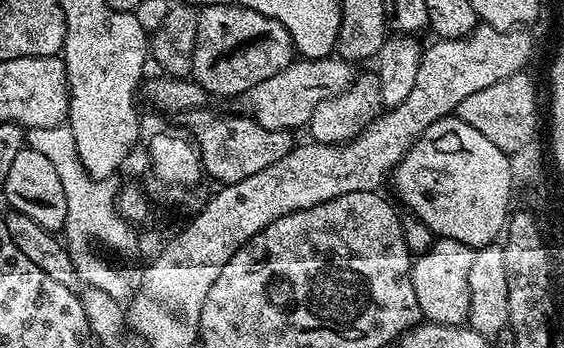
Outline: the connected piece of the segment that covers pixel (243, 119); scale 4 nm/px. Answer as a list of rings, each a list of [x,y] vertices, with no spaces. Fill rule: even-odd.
[[[208,106],[197,107],[193,111],[186,111],[180,116],[180,126],[192,135],[201,154],[201,165],[206,176],[218,179],[218,184],[243,181],[243,177],[275,165],[275,161],[283,161],[287,153],[291,153],[295,146],[294,137],[287,131],[263,129],[254,119],[244,114],[216,115],[209,111]]]

